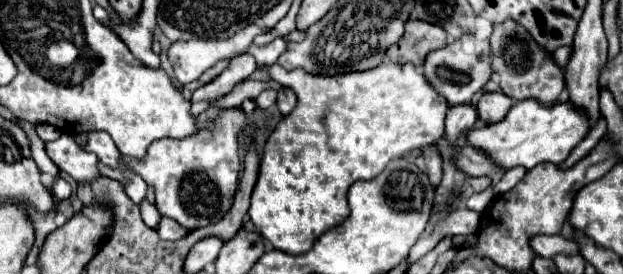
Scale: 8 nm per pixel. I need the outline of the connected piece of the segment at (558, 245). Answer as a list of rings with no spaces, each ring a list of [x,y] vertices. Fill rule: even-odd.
[[[532,236],[530,238],[530,246],[536,254],[540,256],[546,256],[546,258],[552,258],[556,254],[578,254],[578,244],[574,240],[564,240],[562,236]]]

